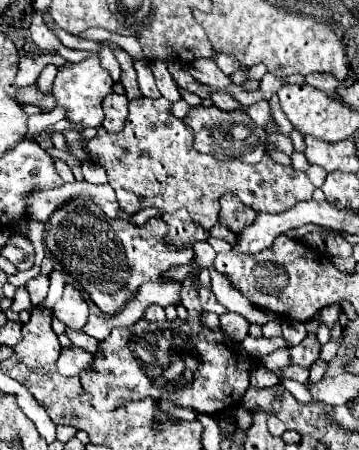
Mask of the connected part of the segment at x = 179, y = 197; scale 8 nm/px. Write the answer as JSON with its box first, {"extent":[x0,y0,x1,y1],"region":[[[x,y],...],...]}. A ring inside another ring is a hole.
{"extent":[87,99,315,231],"region":[[[131,99],[123,131],[107,133],[103,127],[97,127],[97,135],[87,143],[91,149],[89,159],[107,169],[109,185],[115,189],[125,213],[137,213],[145,207],[173,213],[183,207],[191,211],[191,215],[203,215],[203,223],[199,225],[209,231],[217,223],[219,199],[225,193],[237,195],[257,213],[283,213],[295,203],[311,199],[315,187],[307,175],[293,167],[275,163],[269,155],[252,165],[241,161],[217,161],[211,155],[195,151],[191,131],[181,119],[175,119],[169,113],[169,107],[171,103],[167,99]]]}

